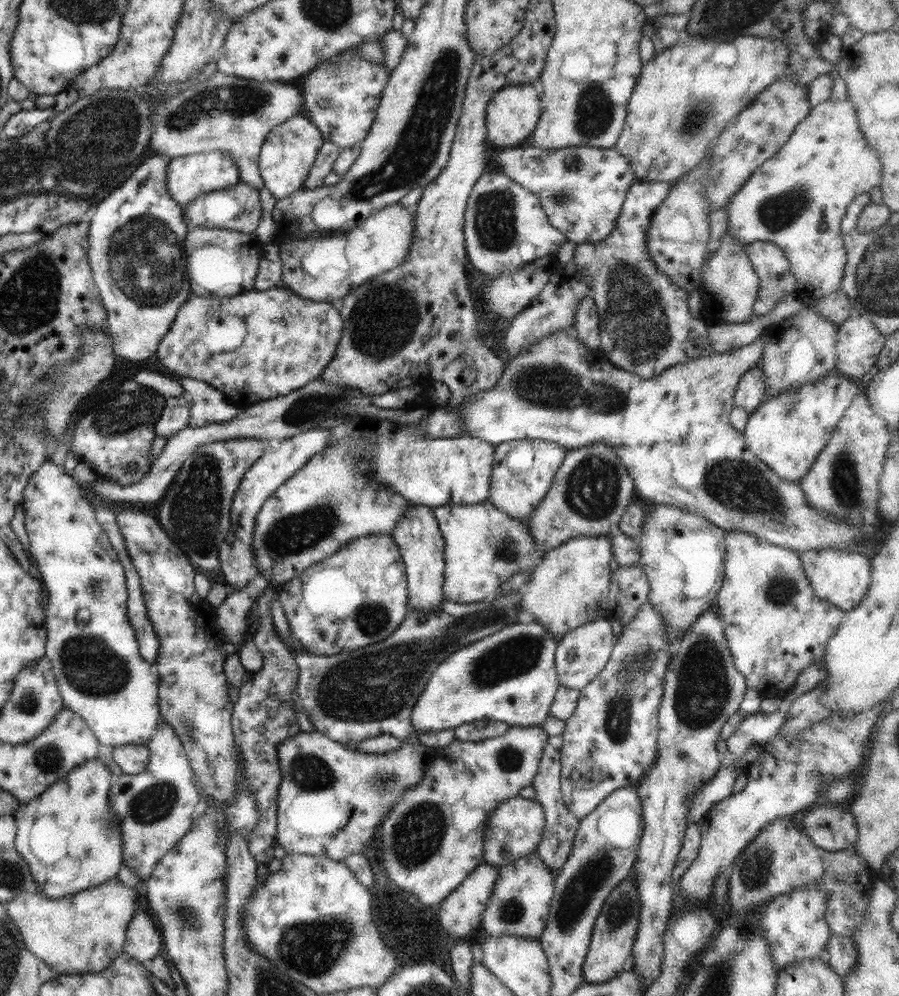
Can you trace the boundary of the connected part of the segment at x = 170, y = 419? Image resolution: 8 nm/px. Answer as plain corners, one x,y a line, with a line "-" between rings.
167,397
162,414
154,424
153,431
157,436
166,438
175,435
179,430
188,426
190,420
190,405
188,397

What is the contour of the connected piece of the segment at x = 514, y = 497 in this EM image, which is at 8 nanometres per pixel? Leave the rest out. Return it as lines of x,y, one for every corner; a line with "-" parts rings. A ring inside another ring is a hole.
520,439
495,445
495,462
490,475
491,481
487,501
491,502
498,510
509,514
511,518
515,518
515,520
527,520
531,512
537,508
550,490
556,471
561,467
567,451
563,446
542,439
-
514,446
524,448
524,458
528,458
528,454
532,450
532,462
530,462
530,468
526,472
512,472
508,462
506,462
508,454

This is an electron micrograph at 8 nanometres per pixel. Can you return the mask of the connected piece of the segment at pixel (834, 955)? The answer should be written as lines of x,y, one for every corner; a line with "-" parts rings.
830,935
826,945
827,963
842,978
850,976
857,965
858,951
851,937

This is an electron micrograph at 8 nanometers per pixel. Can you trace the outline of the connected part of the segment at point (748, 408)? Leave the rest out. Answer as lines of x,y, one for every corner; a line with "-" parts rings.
757,364
740,378
733,398
735,406
743,408
748,413
754,412
758,405
762,404
766,389
766,376
760,364

